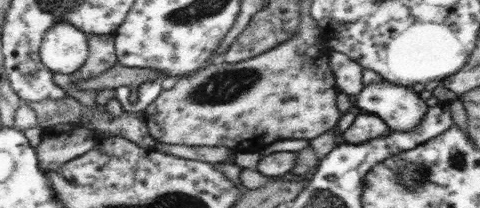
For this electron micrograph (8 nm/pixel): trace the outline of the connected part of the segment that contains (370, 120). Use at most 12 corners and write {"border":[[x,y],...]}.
{"border":[[356,110],[341,143],[362,144],[392,130],[377,115]]}

